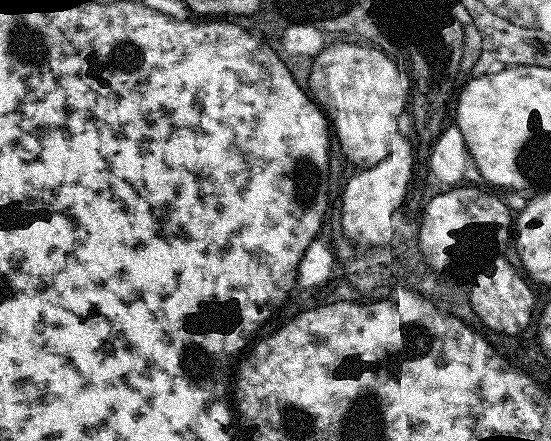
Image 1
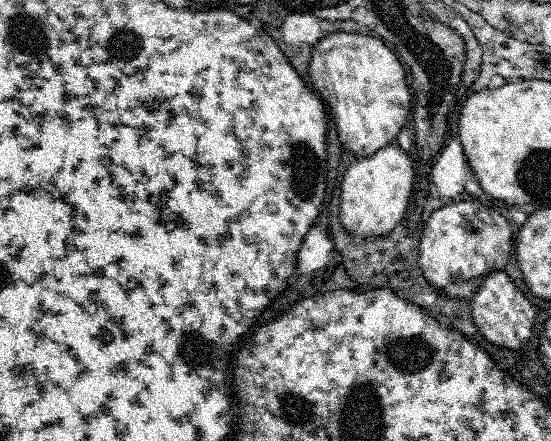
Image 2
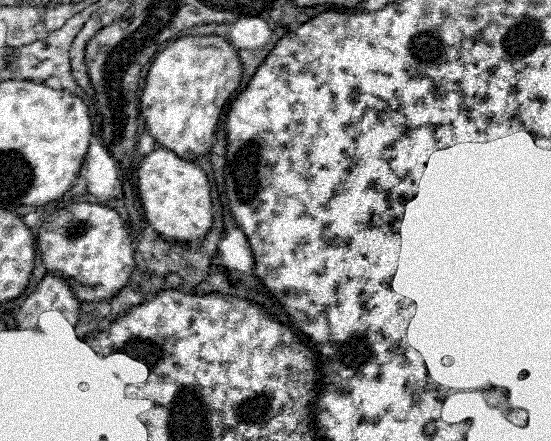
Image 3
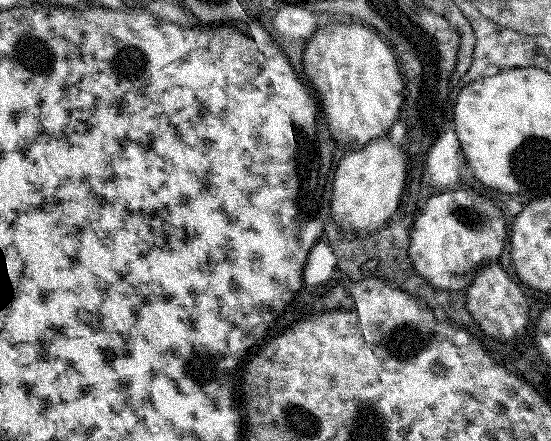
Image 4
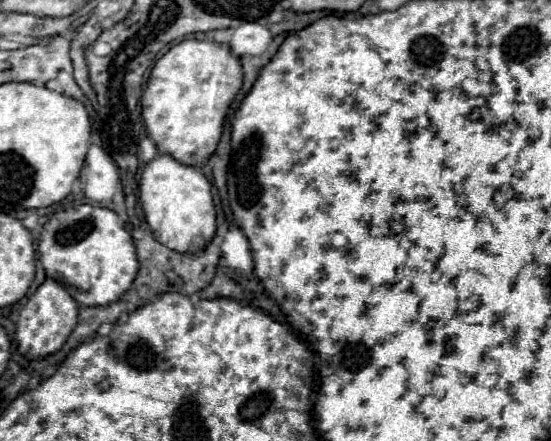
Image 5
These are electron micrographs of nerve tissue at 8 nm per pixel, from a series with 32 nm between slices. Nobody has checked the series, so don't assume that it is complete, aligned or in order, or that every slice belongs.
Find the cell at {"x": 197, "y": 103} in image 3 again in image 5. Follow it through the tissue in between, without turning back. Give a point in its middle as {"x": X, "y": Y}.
{"x": 190, "y": 87}

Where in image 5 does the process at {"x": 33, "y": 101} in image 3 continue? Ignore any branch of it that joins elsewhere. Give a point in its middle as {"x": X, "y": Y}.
{"x": 21, "y": 146}

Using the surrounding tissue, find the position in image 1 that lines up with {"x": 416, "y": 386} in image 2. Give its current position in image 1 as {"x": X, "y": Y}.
{"x": 415, "y": 373}

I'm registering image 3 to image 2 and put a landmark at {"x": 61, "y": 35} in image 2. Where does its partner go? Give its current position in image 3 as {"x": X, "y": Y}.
{"x": 489, "y": 35}

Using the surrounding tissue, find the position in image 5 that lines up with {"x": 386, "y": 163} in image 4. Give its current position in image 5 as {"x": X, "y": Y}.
{"x": 158, "y": 177}

